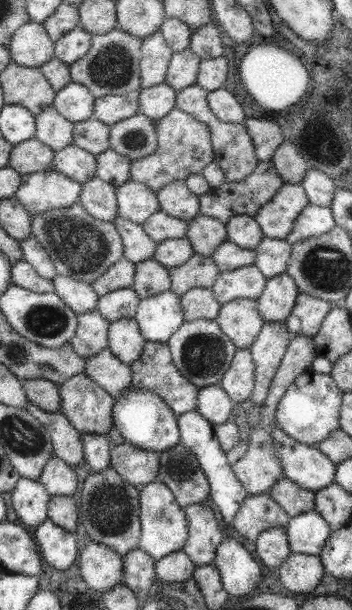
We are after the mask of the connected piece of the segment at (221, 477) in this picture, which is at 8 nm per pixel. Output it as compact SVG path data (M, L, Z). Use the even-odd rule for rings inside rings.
M193 410L182 413L178 416L178 421L180 422L181 432L180 444L197 456L200 468L208 476L210 485L209 499L217 507L217 511L219 511L224 523L230 525L237 511L239 511L240 505L249 494L245 491L242 482L234 473L231 473L229 465L225 463L225 455L223 455L223 450L220 449L219 439L213 437L214 431L211 431L211 425L209 425L207 418L197 413L197 410Z

